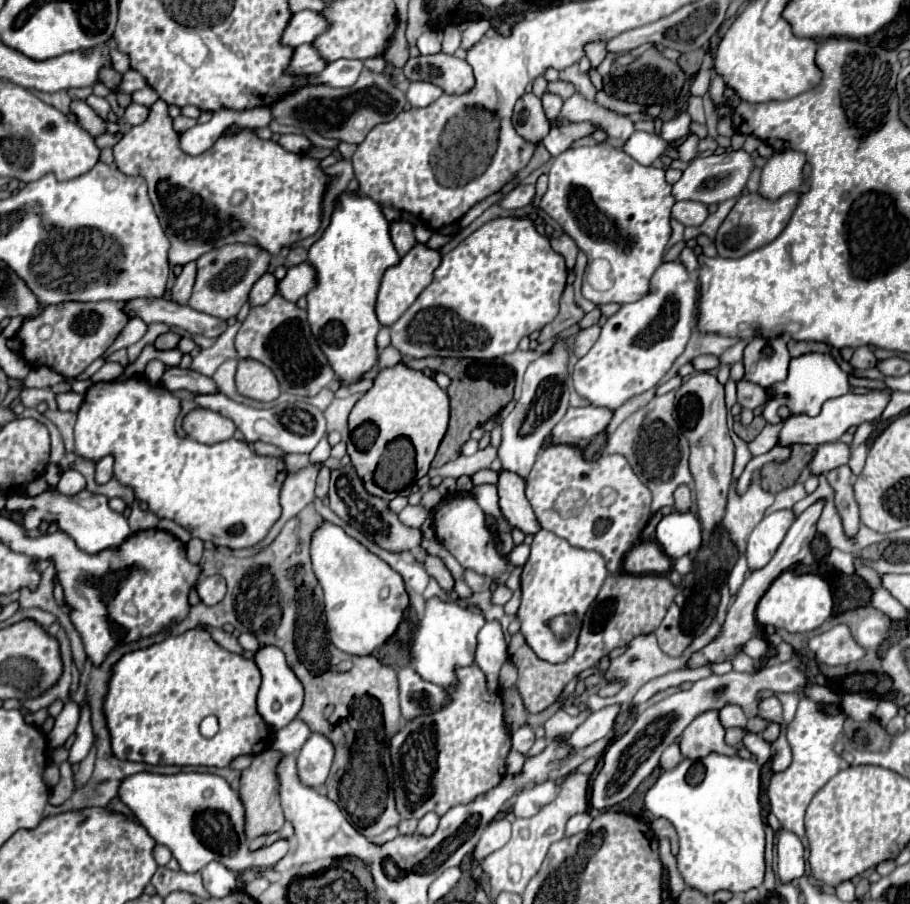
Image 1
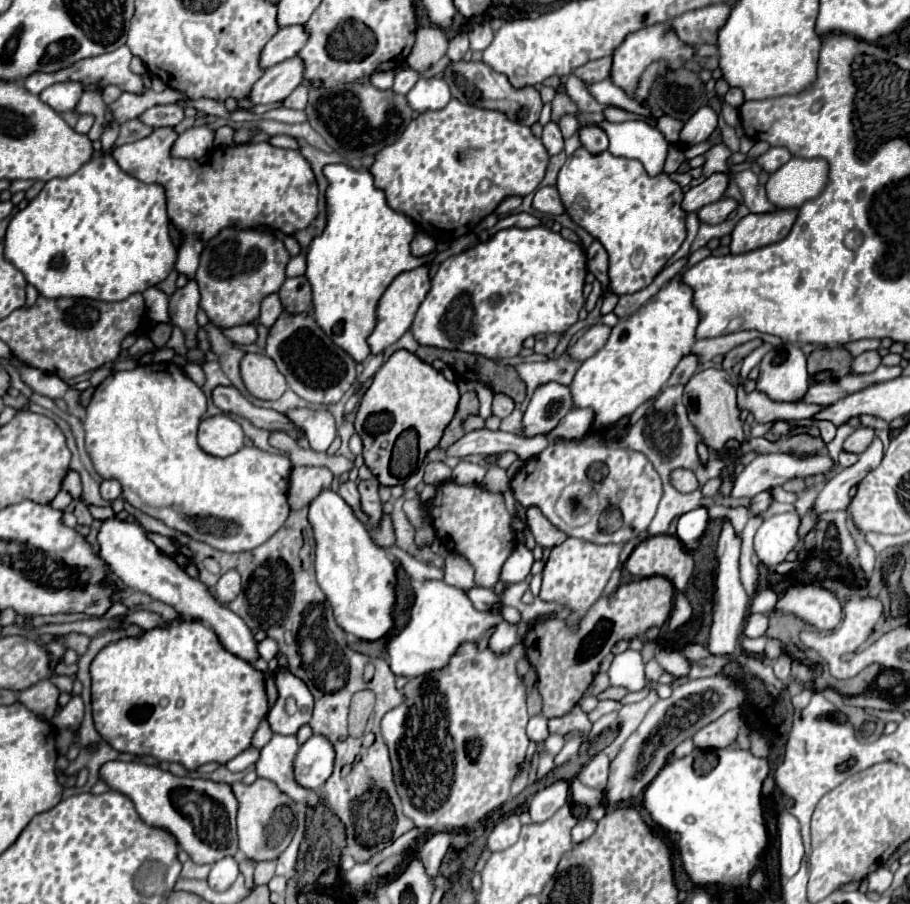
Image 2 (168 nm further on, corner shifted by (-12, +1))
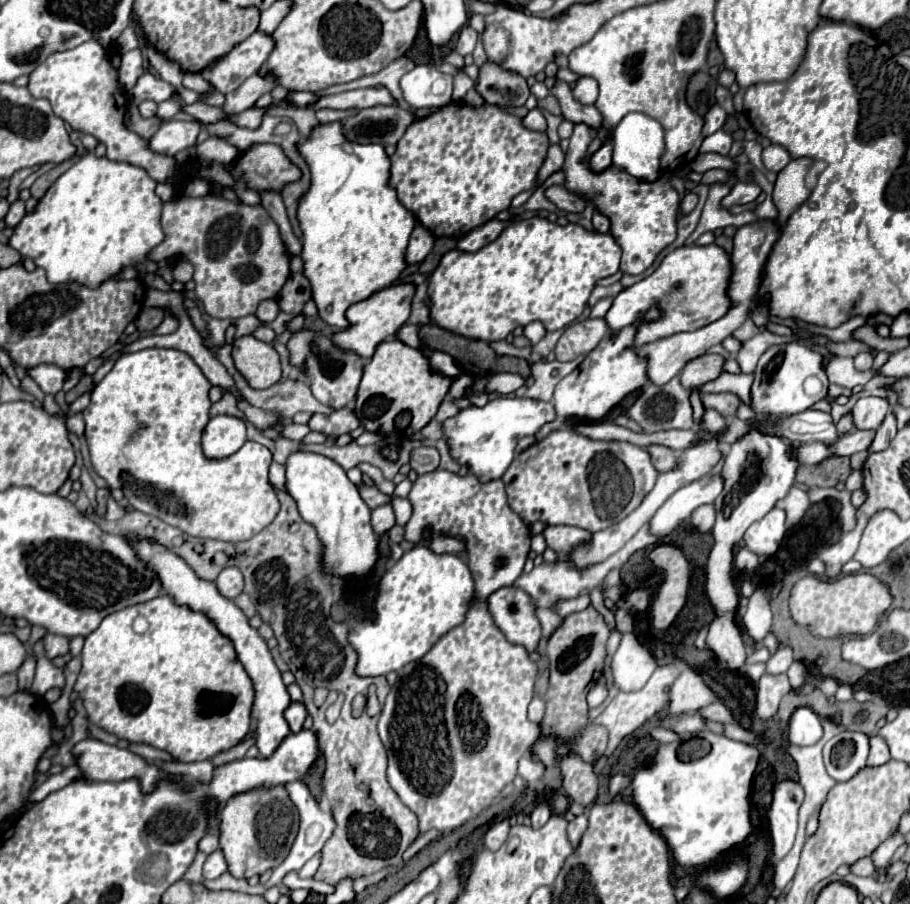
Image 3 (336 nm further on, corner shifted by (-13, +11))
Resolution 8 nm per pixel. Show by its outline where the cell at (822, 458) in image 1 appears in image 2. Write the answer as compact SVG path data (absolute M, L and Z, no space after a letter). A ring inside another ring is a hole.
M868 426L856 428L856 430L846 438L844 450L846 450L846 452L856 452L856 454L860 454L860 452L866 450L866 446L874 440L874 434L876 434L876 430L874 430L874 428L868 428Z

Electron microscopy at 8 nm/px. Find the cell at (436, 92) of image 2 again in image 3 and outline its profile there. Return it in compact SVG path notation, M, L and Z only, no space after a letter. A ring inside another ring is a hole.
M419 64L401 78L401 90L403 90L405 102L411 108L439 108L439 106L445 106L451 102L453 76L439 72L433 64Z

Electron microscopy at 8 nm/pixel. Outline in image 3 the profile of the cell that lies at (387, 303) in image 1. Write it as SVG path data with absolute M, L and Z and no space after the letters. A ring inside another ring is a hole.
M393 284L393 286L387 286L379 292L375 292L367 300L353 304L345 314L349 320L349 328L343 332L337 332L333 336L333 342L337 346L341 346L343 350L357 352L363 360L369 360L375 354L375 348L381 342L391 340L395 336L395 332L407 322L407 318L411 314L411 302L413 302L415 290L417 290L415 284Z

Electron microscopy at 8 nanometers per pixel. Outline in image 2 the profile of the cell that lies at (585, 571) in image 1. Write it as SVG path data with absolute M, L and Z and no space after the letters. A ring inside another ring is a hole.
M568 538L562 546L556 546L550 552L550 558L544 566L544 580L542 580L542 600L554 600L564 604L568 610L572 610L572 616L568 618L568 624L576 626L582 614L600 598L606 582L610 580L612 572L620 564L620 552L624 544L594 544L584 542L578 538Z

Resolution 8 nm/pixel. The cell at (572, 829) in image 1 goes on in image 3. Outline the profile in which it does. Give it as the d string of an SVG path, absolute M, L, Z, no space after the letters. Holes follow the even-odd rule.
M581 814L581 816L577 816L575 820L571 820L571 822L569 822L569 828L567 828L569 842L571 842L573 846L577 846L585 830L587 830L587 816L585 816L585 814Z

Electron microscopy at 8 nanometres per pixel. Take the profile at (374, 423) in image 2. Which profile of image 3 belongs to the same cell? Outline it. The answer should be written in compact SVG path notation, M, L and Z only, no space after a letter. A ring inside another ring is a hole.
M401 340L381 342L377 346L371 362L365 366L363 380L361 380L359 392L357 392L355 414L365 430L379 432L385 436L381 452L385 452L385 456L389 458L389 444L393 438L393 420L397 418L397 414L409 410L413 420L405 430L405 434L409 437L417 434L437 414L439 404L449 394L449 388L453 382L455 382L455 378L435 372L429 364L429 358L425 354L421 354L421 350L415 350L407 344L403 344Z

